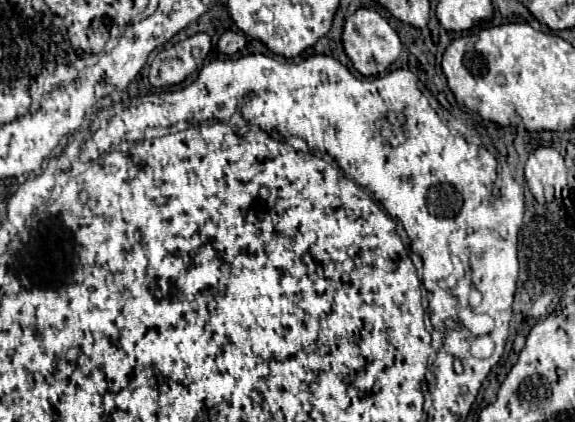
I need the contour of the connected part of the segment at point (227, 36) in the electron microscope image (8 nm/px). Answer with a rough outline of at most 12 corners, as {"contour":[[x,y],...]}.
{"contour":[[225,32],[219,38],[219,52],[235,54],[245,48],[245,36]]}

